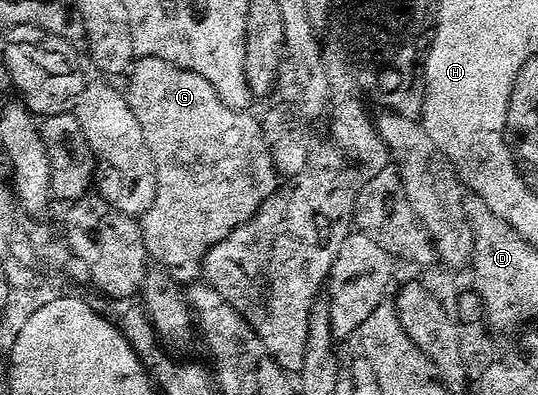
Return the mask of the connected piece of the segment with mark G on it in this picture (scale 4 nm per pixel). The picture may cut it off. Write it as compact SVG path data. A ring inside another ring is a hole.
M138 58L135 66L132 68L132 75L133 80L129 83L127 98L131 109L135 113L135 117L139 117L139 121L143 125L143 133L147 137L147 143L157 166L157 196L155 197L155 205L151 205L149 212L140 220L141 232L149 250L149 258L154 264L160 265L165 269L189 267L192 263L200 264L204 260L206 253L211 249L215 249L215 245L227 241L244 223L256 217L262 205L276 193L279 186L279 176L275 169L275 161L273 160L273 148L268 135L265 134L262 120L258 116L256 119L253 113L249 111L236 111L228 107L219 97L215 85L211 85L211 81L199 77L199 73L191 73L171 61Z

